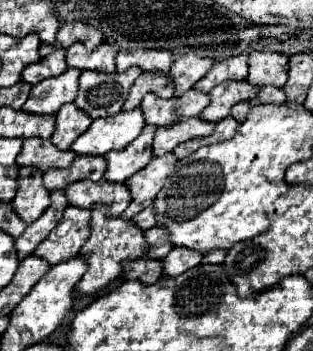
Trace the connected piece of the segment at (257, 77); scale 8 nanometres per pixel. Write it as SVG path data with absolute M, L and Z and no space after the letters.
M252 51L248 57L248 77L246 81L256 87L274 85L282 87L288 79L288 55L282 53L260 53Z

